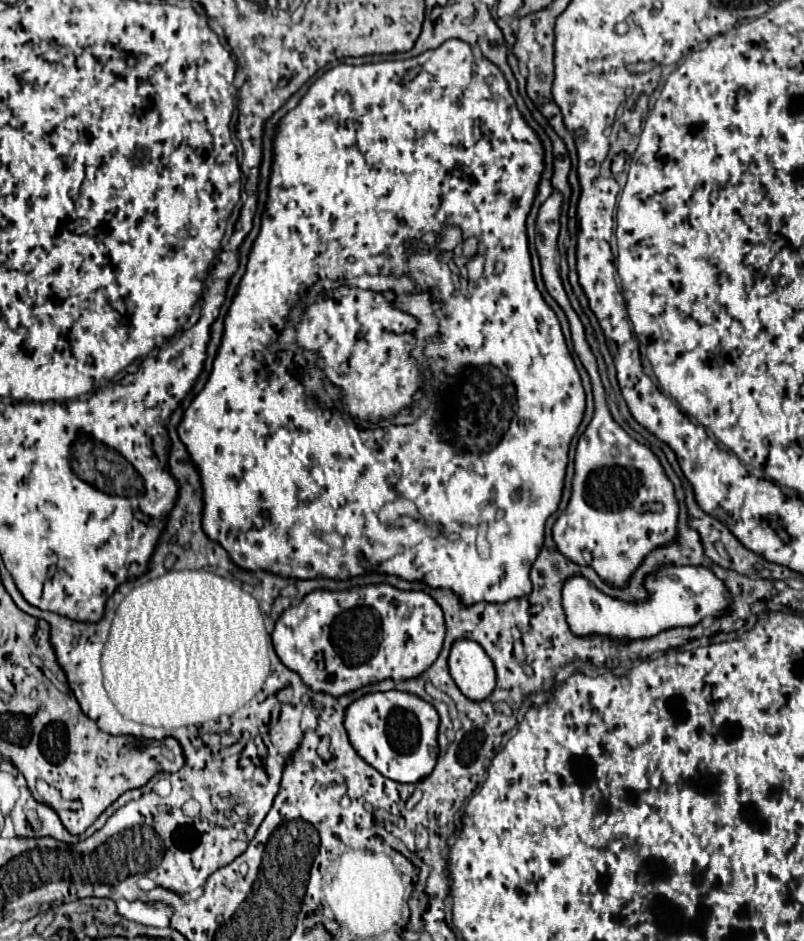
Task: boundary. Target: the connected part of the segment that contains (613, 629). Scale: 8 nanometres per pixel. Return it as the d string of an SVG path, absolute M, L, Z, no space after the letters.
M664 564L644 578L648 598L642 602L624 602L600 592L584 576L570 576L562 586L562 606L574 634L600 634L616 640L650 638L662 630L694 626L706 616L722 616L730 606L730 596L722 580L706 566Z

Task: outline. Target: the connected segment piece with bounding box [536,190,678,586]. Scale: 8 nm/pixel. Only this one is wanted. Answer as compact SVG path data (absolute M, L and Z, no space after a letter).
M556 190L540 206L536 220L536 252L542 264L544 286L548 294L564 310L570 322L574 350L580 362L584 364L586 372L590 374L594 392L594 416L590 426L578 440L574 458L572 496L566 506L566 512L562 512L554 522L552 534L558 550L564 552L570 560L582 564L582 550L590 550L592 568L598 572L598 576L614 586L624 586L632 576L632 572L642 564L642 558L646 558L646 554L674 540L678 502L674 498L674 486L666 478L660 460L652 454L648 446L630 438L610 416L600 374L596 368L596 358L586 342L582 322L578 314L572 310L558 274L556 244L560 232L560 206L562 206L562 194Z

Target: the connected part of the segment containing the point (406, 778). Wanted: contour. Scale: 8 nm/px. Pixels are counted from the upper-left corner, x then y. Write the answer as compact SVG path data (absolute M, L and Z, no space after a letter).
M388 690L372 692L354 700L344 712L344 728L352 748L382 776L396 782L418 782L436 766L438 712L416 694Z

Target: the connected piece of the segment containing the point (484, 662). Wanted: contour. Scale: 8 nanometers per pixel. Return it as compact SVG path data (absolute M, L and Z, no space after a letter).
M456 640L448 656L450 676L464 696L470 700L484 700L496 686L494 664L484 648L474 640Z

